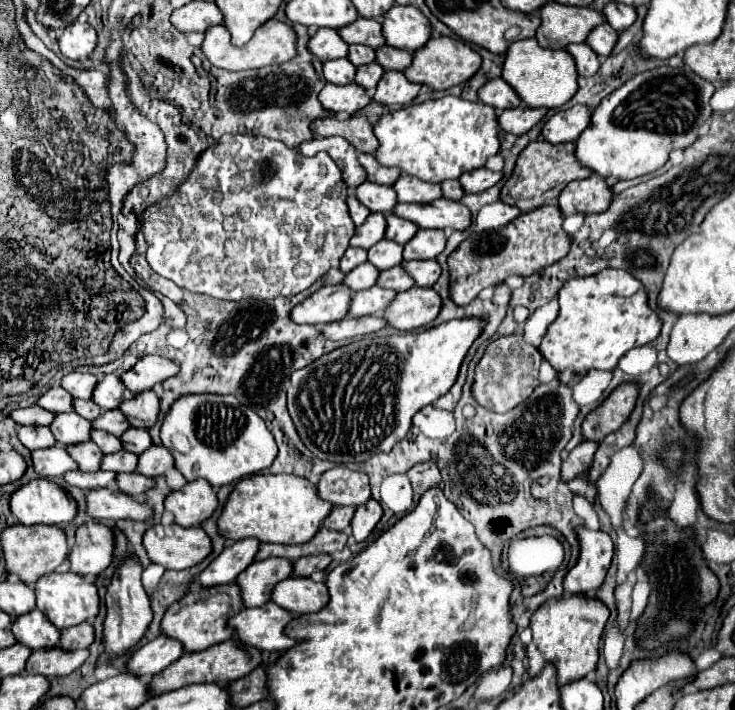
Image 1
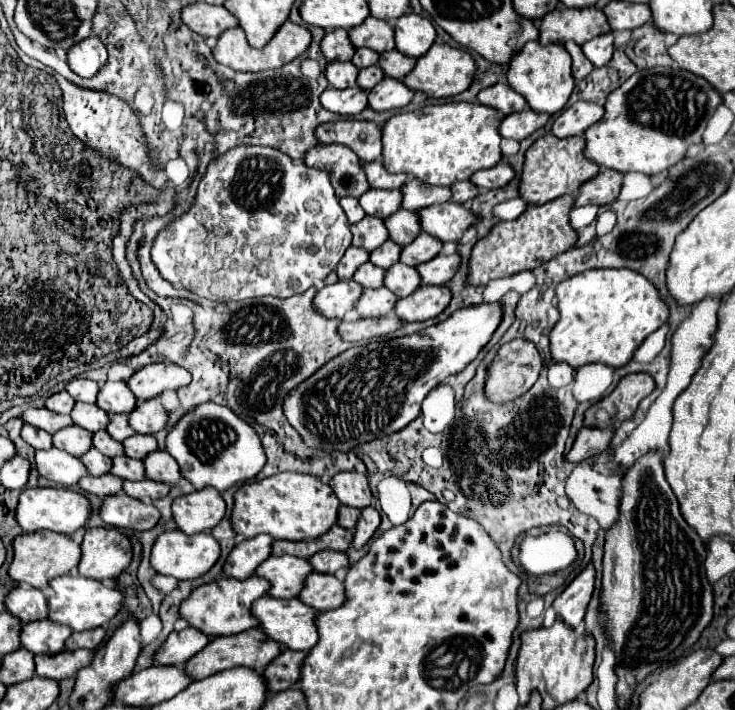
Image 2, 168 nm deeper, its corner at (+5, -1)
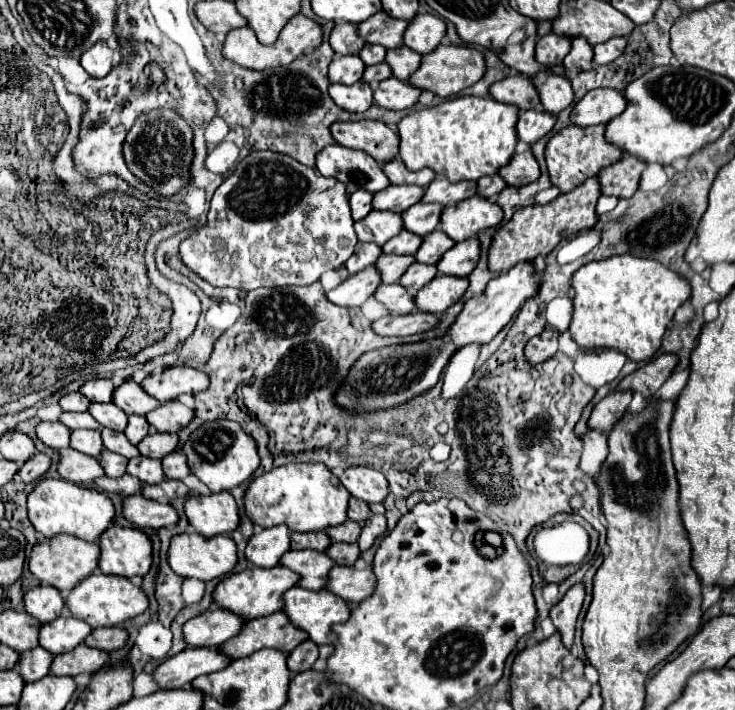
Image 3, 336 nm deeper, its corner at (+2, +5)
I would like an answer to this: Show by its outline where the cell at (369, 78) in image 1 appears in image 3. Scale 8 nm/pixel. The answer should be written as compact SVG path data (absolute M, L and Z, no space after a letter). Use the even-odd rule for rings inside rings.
M386 63L366 67L366 71L364 71L364 81L370 83L370 85L376 85L376 83L388 79L388 77L392 77L392 69Z

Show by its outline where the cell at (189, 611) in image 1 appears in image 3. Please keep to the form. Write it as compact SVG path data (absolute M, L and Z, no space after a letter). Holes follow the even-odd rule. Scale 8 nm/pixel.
M282 565L272 567L272 569L248 567L246 571L238 573L238 575L230 575L224 581L220 581L220 585L214 591L214 601L220 607L224 607L244 619L256 619L256 617L264 617L264 615L272 615L272 613L280 611L284 607L284 599L282 599L284 591L298 585L298 581L300 581L300 575Z

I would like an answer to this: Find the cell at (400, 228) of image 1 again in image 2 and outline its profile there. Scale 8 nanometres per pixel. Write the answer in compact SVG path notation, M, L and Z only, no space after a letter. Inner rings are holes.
M399 209L391 217L387 217L385 219L385 227L389 231L389 239L395 241L401 247L409 245L421 233L421 225L419 225L417 213L415 211L407 211L407 209Z

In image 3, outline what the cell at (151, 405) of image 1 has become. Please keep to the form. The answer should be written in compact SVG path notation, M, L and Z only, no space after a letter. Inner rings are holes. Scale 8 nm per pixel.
M168 401L160 409L148 413L146 419L158 433L178 433L194 419L194 409L188 409L180 401Z

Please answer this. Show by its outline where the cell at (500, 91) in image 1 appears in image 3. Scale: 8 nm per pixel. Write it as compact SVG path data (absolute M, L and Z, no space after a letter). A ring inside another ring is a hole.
M520 73L510 75L504 81L498 81L496 85L492 85L490 95L500 103L518 105L522 111L536 109L540 105L540 95L538 95L532 79L526 75L520 75Z

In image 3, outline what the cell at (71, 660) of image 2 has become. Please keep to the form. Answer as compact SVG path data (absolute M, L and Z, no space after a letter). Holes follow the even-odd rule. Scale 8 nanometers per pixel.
M78 645L72 653L56 655L52 661L50 673L54 675L70 675L76 677L80 673L96 673L108 665L108 653L100 649L92 649L88 645Z

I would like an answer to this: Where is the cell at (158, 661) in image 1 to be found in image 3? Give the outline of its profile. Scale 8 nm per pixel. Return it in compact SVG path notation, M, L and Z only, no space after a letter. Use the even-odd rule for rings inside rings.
M212 609L184 625L184 637L194 647L218 647L230 637L238 635L244 619L228 609Z

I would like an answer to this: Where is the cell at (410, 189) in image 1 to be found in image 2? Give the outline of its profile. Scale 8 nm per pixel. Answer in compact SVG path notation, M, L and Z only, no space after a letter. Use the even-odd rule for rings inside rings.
M407 179L407 183L401 187L401 195L403 195L401 205L409 211L417 211L433 203L449 201L451 189L449 187L429 187L427 183L421 183L419 179Z

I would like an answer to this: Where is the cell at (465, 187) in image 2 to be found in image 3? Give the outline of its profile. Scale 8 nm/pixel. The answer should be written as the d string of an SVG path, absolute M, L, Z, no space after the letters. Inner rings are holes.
M482 177L480 181L478 181L478 195L482 195L482 197L486 197L486 199L492 199L492 197L496 197L502 189L506 187L506 181L502 179L502 177Z

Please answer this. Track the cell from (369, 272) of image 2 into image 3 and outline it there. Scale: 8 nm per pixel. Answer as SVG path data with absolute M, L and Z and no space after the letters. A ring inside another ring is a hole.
M382 253L376 261L376 267L380 269L382 283L396 283L412 263L416 263L414 255L386 255L386 253Z

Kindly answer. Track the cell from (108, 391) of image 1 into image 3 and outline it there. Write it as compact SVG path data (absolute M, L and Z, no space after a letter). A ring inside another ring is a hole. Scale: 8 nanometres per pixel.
M126 381L120 385L114 393L114 403L126 413L126 415L148 415L150 411L158 409L162 403L154 397L150 397L138 383Z

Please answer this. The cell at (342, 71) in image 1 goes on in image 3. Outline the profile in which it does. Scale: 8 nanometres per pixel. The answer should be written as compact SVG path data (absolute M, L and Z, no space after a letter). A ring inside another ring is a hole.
M338 55L330 63L330 83L342 83L342 85L352 85L362 79L364 73L364 61L358 55Z

